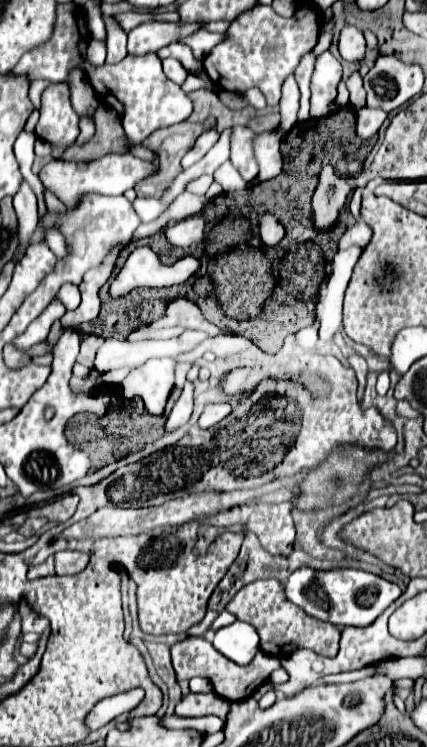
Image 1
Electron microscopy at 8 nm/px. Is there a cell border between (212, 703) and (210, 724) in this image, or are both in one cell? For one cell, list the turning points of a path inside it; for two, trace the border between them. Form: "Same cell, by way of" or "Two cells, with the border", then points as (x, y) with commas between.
Two cells, with the border (175, 714), (180, 717), (203, 717), (215, 715), (226, 721)

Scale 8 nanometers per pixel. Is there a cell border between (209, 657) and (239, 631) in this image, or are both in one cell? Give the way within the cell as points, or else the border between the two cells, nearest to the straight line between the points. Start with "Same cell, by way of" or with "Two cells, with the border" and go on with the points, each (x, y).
Two cells, with the border (210, 639), (213, 646), (223, 656), (241, 666), (249, 664), (255, 657), (255, 654), (260, 651)

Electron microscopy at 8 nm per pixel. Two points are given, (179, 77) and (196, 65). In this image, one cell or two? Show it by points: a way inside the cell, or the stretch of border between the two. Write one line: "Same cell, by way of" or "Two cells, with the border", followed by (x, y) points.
Two cells, with the border (162, 59), (176, 58), (190, 73)

